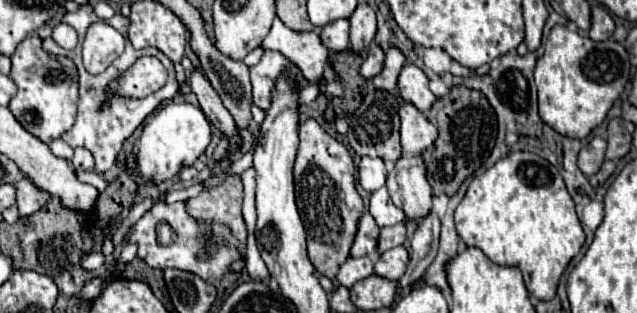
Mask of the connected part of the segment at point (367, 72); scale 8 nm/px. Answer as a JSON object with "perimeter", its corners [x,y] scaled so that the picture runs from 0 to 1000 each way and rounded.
{"perimeter":[[[582,144],[579,150],[579,169],[567,208],[567,246],[573,252],[586,252],[598,220],[601,220],[601,201],[604,201],[604,169],[595,144]]]}

